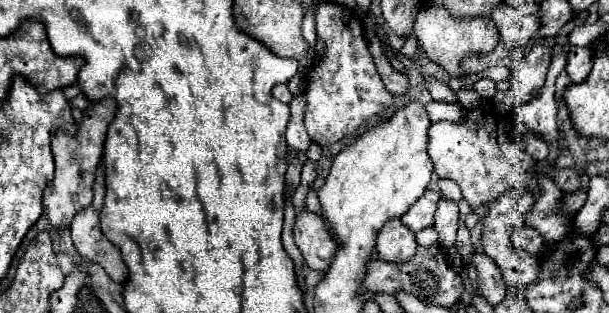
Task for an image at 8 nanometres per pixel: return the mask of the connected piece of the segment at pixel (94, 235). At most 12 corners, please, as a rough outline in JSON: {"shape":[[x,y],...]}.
{"shape":[[104,165],[96,169],[94,201],[70,233],[80,257],[98,263],[112,281],[126,283],[120,249],[100,231],[106,197]]}

